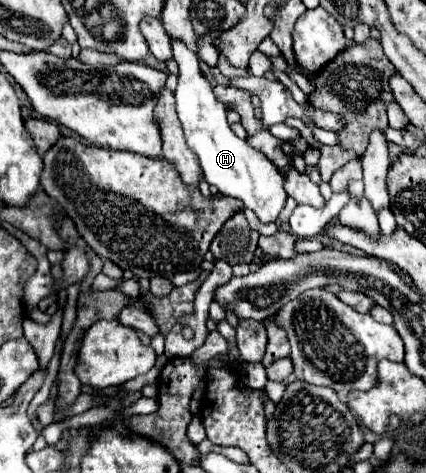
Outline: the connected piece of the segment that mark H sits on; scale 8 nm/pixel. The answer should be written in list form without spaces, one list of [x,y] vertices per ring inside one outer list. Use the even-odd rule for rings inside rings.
[[[173,42],[173,52],[175,62],[179,64],[179,84],[175,90],[177,114],[185,132],[187,146],[197,154],[207,182],[215,186],[219,194],[239,198],[245,208],[253,210],[263,224],[275,222],[287,200],[287,194],[281,186],[281,174],[261,152],[253,150],[243,138],[237,138],[235,132],[229,128],[225,106],[217,102],[213,86],[201,74],[197,56],[189,54],[189,50],[181,46],[181,42]]]

